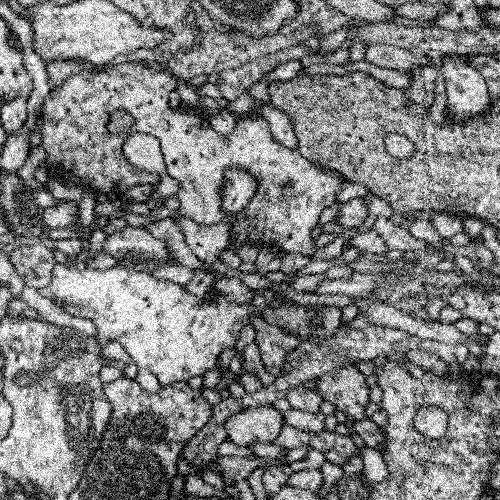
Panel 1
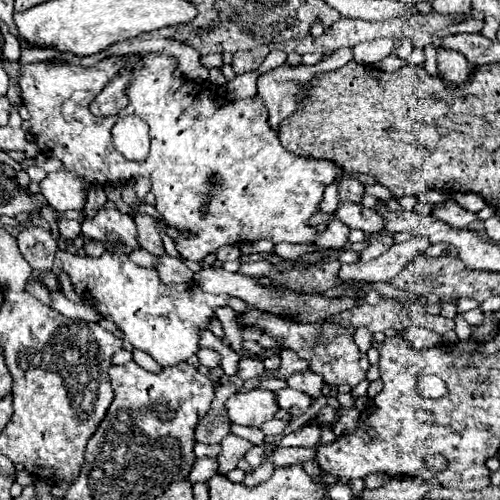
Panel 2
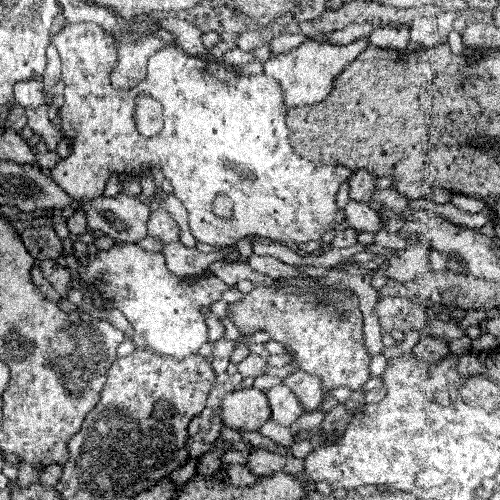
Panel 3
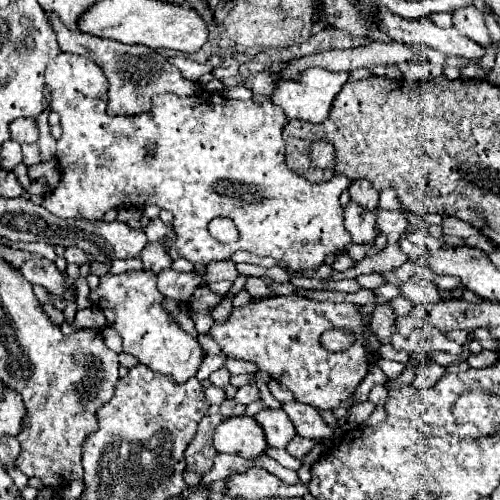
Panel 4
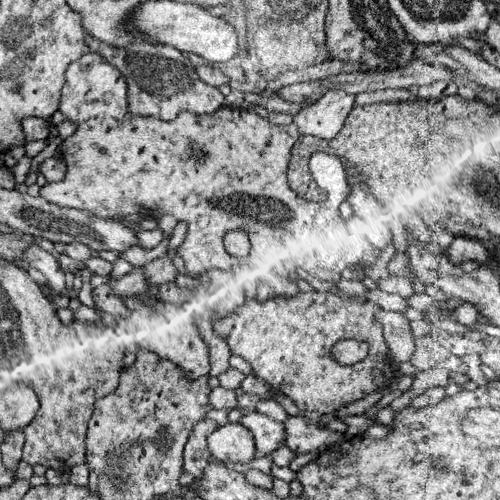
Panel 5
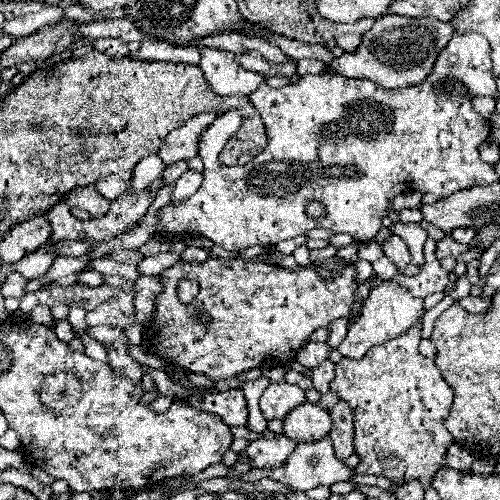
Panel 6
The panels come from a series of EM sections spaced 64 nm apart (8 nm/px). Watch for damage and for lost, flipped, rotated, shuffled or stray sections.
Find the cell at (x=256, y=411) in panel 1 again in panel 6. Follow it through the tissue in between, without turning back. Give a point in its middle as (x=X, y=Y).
(x=308, y=423)

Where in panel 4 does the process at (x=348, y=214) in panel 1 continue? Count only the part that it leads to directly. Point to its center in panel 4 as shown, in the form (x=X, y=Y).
(x=361, y=191)

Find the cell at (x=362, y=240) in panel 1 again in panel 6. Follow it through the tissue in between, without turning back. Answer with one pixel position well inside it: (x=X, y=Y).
(x=189, y=183)

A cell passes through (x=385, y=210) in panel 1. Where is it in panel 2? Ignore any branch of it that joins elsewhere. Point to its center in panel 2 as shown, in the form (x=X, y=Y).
(x=380, y=192)

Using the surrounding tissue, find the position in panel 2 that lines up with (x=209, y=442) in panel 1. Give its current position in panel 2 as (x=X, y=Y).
(x=218, y=420)

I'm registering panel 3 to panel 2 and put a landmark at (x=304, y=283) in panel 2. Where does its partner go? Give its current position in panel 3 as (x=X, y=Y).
(x=309, y=276)

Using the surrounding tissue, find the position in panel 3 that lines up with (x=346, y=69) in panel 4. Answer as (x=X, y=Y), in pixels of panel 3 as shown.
(x=356, y=43)

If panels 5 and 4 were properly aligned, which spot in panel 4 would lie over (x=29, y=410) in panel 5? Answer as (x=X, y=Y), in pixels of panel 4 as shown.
(x=23, y=425)

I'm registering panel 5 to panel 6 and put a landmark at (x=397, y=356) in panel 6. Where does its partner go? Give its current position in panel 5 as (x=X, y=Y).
(x=153, y=372)

